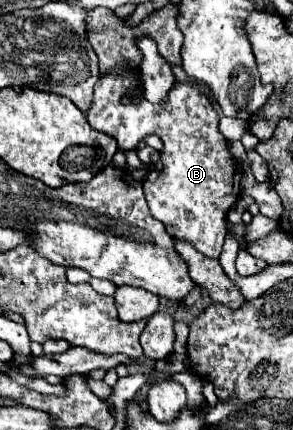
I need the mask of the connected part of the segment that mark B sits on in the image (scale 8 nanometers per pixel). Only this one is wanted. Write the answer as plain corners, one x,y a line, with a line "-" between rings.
114,66
108,74
100,76
94,88
94,100
90,104
90,110
86,112
88,124
94,130
114,136
122,150
136,149
139,141
151,134
156,134
162,140
164,148
160,150
160,158
148,166
146,178
142,182
150,214
166,226
166,232
172,238
190,242
198,252
208,258
218,258
226,238
226,214
236,204
240,194
240,172
234,164
234,156
226,148
226,138
218,128
218,114
212,102
194,84
176,82
162,104
150,104
140,88
138,74
124,74
122,68
124,66

